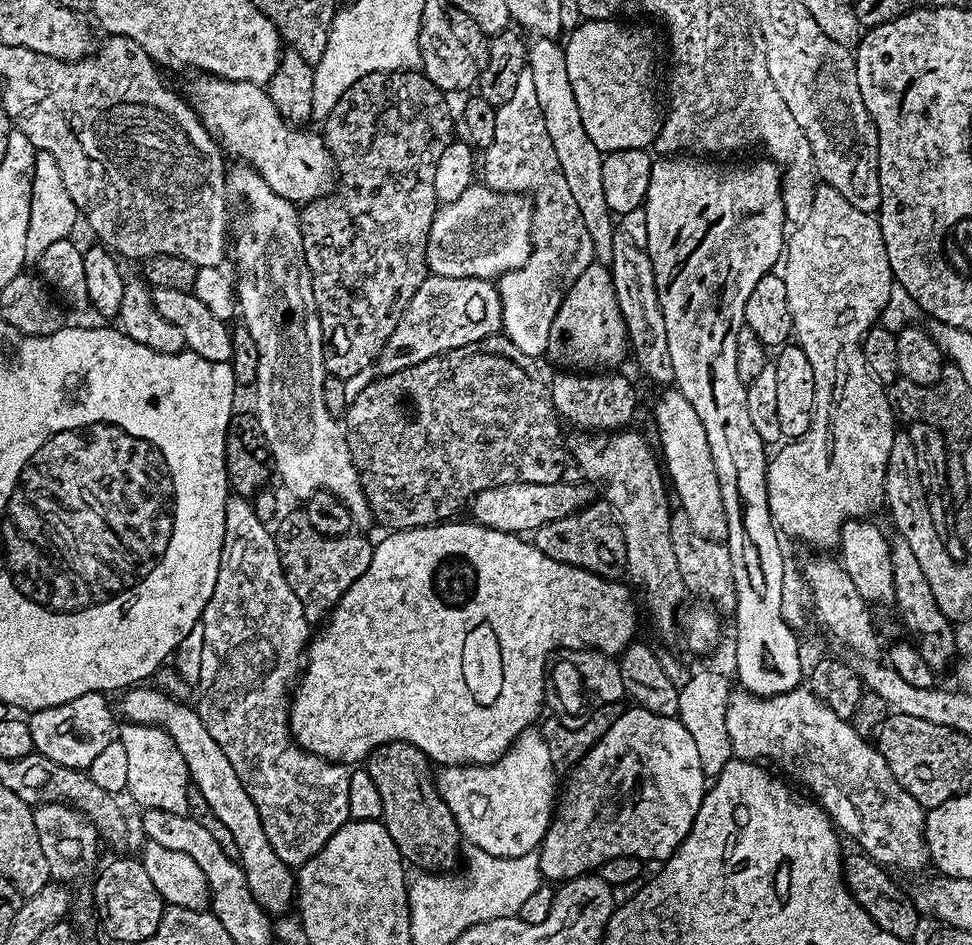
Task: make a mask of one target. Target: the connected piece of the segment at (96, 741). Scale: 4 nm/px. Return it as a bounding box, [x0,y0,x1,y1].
[34,692,114,770]

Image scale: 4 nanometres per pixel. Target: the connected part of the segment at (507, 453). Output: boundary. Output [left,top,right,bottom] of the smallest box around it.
[342,348,560,530]

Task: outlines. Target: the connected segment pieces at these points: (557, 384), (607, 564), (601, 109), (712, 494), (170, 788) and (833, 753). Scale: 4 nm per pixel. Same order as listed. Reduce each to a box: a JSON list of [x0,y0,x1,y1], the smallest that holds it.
[[550,376,636,430],[531,502,628,577],[564,19,658,153],[656,390,728,542],[118,722,190,814],[725,686,929,872]]

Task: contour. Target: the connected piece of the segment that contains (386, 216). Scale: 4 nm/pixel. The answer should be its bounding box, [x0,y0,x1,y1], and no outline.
[298,70,454,381]

